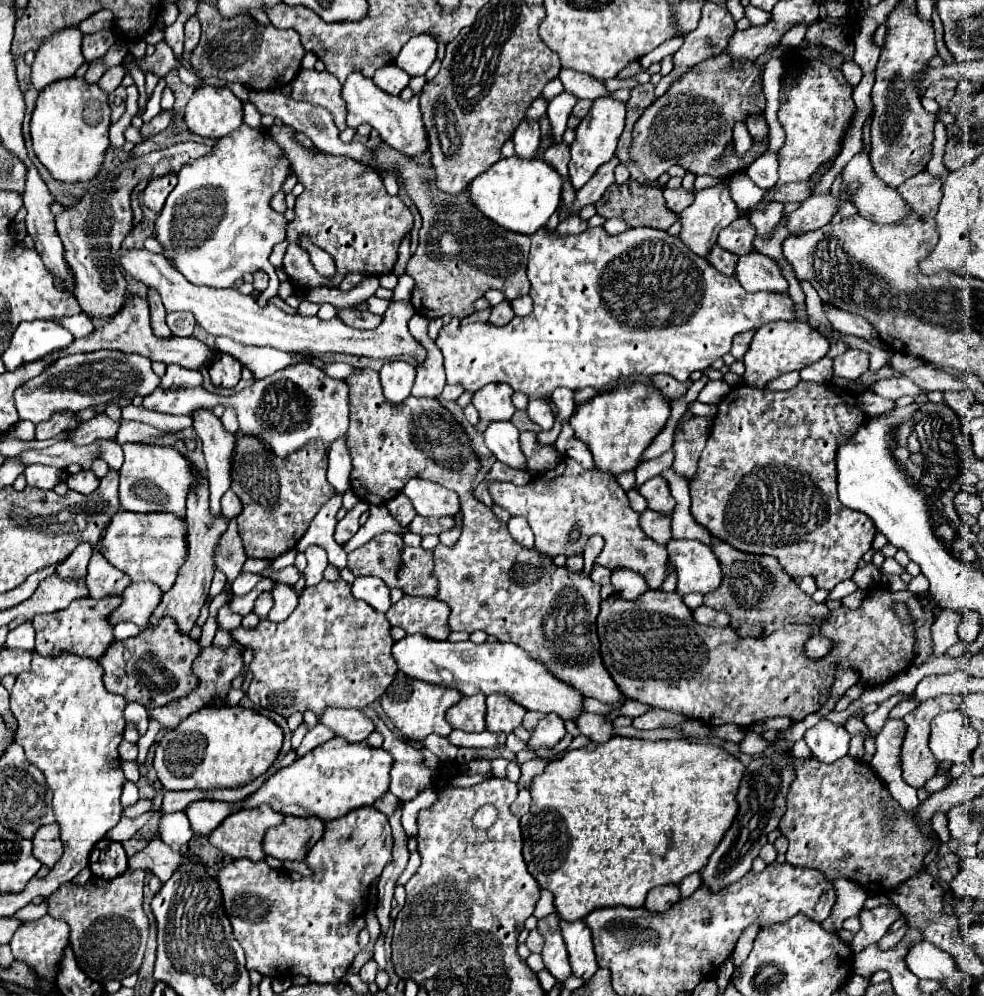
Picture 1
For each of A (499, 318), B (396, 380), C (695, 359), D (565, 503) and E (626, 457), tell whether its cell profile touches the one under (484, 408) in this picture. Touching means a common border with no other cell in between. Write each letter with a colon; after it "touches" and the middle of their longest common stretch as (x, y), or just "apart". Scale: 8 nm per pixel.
A: apart
B: apart
C: touches (496, 382)
D: apart
E: apart

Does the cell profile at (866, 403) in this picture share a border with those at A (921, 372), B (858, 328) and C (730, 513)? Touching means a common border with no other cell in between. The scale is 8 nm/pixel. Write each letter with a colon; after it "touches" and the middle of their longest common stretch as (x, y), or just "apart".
A: apart
B: apart
C: touches (859, 409)

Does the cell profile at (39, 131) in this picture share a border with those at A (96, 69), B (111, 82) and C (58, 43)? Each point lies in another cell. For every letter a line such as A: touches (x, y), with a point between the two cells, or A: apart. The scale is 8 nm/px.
A: touches (88, 82)
B: touches (102, 89)
C: touches (56, 81)

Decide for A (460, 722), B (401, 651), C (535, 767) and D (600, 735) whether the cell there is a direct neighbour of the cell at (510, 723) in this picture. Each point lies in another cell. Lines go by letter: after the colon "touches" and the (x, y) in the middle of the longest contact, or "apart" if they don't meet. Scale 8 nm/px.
A: touches (484, 713)
B: touches (509, 699)
C: apart
D: apart

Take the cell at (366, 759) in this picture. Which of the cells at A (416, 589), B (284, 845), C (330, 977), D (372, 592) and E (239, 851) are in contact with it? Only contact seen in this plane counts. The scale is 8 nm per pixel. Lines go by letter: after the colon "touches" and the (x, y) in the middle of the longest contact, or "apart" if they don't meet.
A: apart
B: touches (305, 816)
C: touches (347, 812)
D: apart
E: touches (246, 809)

